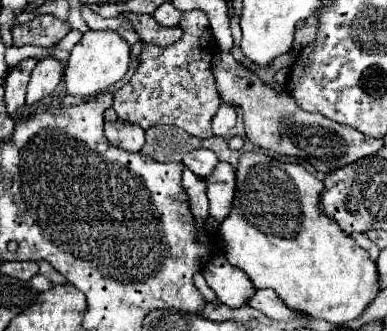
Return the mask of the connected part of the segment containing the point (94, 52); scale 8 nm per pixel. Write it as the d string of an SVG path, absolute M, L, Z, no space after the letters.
M88 30L88 32L84 32L82 40L72 48L70 58L64 66L66 90L68 90L68 94L80 96L80 98L96 96L96 94L108 90L112 84L116 84L126 74L128 64L130 64L130 46L116 32Z

